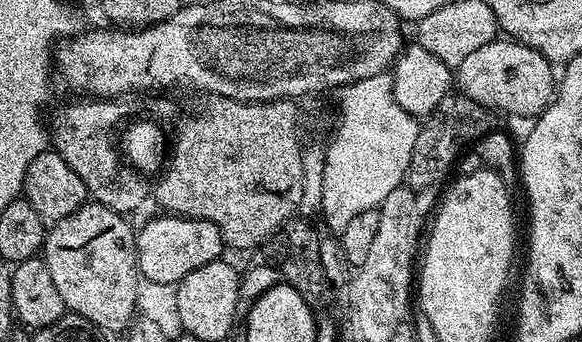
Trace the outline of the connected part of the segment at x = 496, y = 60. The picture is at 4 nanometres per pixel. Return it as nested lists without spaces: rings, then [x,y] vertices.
[[[495,38],[477,51],[470,52],[455,67],[454,82],[461,93],[488,109],[532,118],[539,115],[555,95],[556,76],[552,70],[553,63],[536,49],[522,45],[515,39]]]

